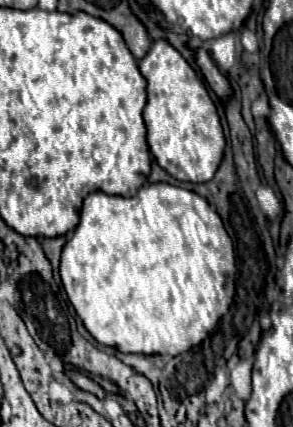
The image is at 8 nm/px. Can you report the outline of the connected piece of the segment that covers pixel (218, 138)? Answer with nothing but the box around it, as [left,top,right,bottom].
[139,39,225,183]

